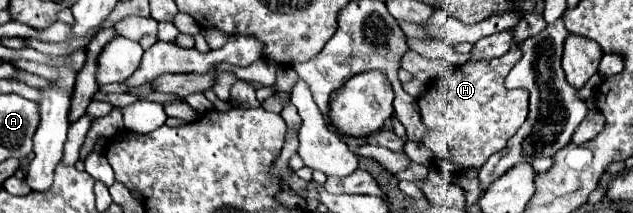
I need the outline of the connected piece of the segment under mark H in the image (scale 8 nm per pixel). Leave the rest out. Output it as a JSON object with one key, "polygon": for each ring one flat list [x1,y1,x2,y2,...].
{"polygon":[[513,44,511,50,493,60,469,60,457,70,433,82,417,100,421,122,427,134,421,144,433,152,433,166,451,176,469,168,481,168,485,160,503,150,529,112,529,92,525,88,507,90,505,76,521,60,523,52]]}

